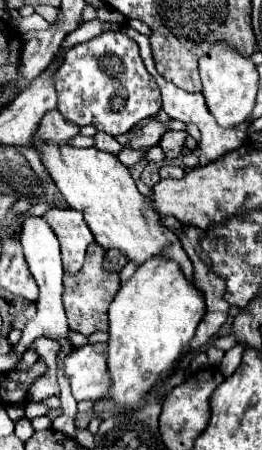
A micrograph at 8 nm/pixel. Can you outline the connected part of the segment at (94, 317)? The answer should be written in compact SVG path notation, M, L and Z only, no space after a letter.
M95 241L89 245L85 255L83 268L75 276L65 276L65 290L63 290L63 306L67 312L69 328L89 336L97 330L107 330L107 308L115 294L119 292L119 274L107 274L103 270L103 256L105 250Z

